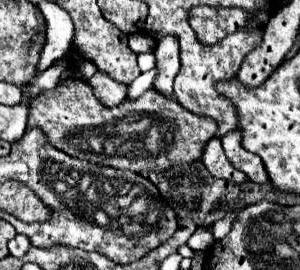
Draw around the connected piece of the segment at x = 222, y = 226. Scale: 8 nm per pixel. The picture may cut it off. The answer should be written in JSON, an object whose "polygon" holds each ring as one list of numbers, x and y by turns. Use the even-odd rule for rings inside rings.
{"polygon":[[229,212,229,216,225,216,225,220,219,220,217,224,213,224,213,242,219,242,221,238,227,236,227,230,231,228,235,216,237,216,237,212]]}

